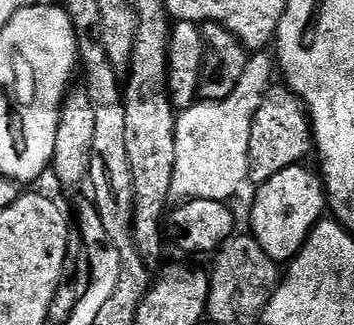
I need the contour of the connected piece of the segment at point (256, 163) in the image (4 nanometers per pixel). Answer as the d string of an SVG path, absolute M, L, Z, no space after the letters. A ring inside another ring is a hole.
M270 86L256 110L248 142L248 180L261 186L283 169L300 164L314 150L312 123L300 98L288 86Z

